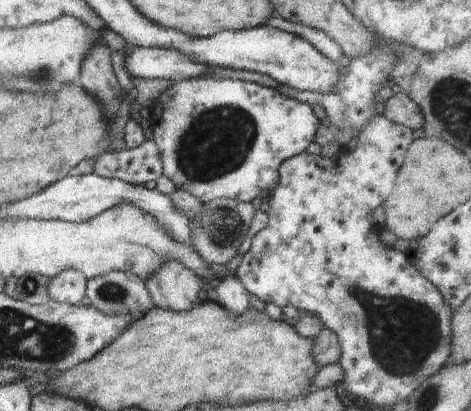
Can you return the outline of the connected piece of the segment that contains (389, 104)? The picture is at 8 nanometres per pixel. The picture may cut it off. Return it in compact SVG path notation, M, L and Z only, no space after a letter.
M403 92L393 94L386 101L382 115L389 121L409 127L413 131L423 127L424 117L420 107Z

